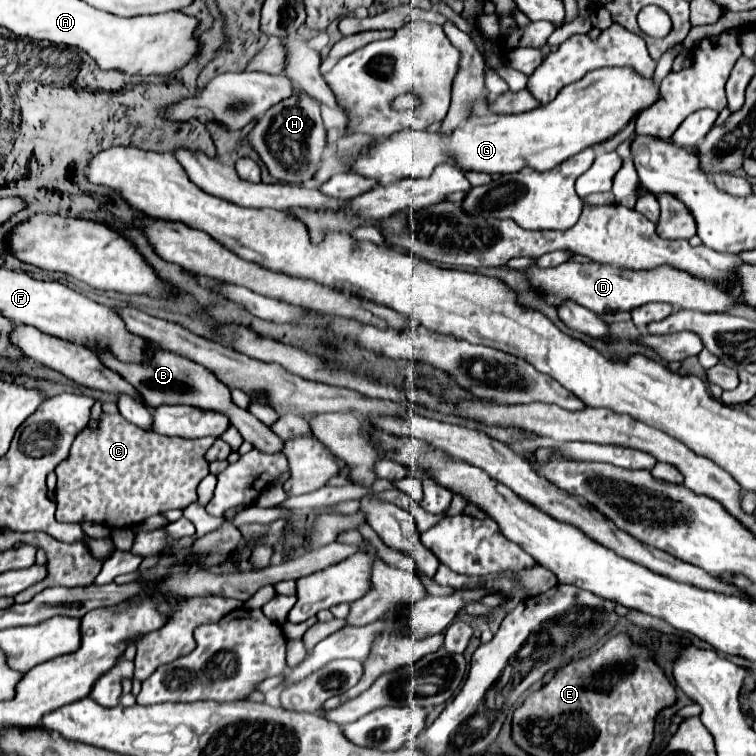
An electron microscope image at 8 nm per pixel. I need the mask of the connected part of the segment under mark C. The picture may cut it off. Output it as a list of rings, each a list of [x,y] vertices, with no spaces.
[[[102,412],[98,426],[86,426],[74,440],[70,456],[56,468],[56,520],[98,522],[110,528],[140,524],[148,516],[196,502],[196,486],[208,476],[206,452],[216,438],[168,438],[146,432],[120,414]]]

